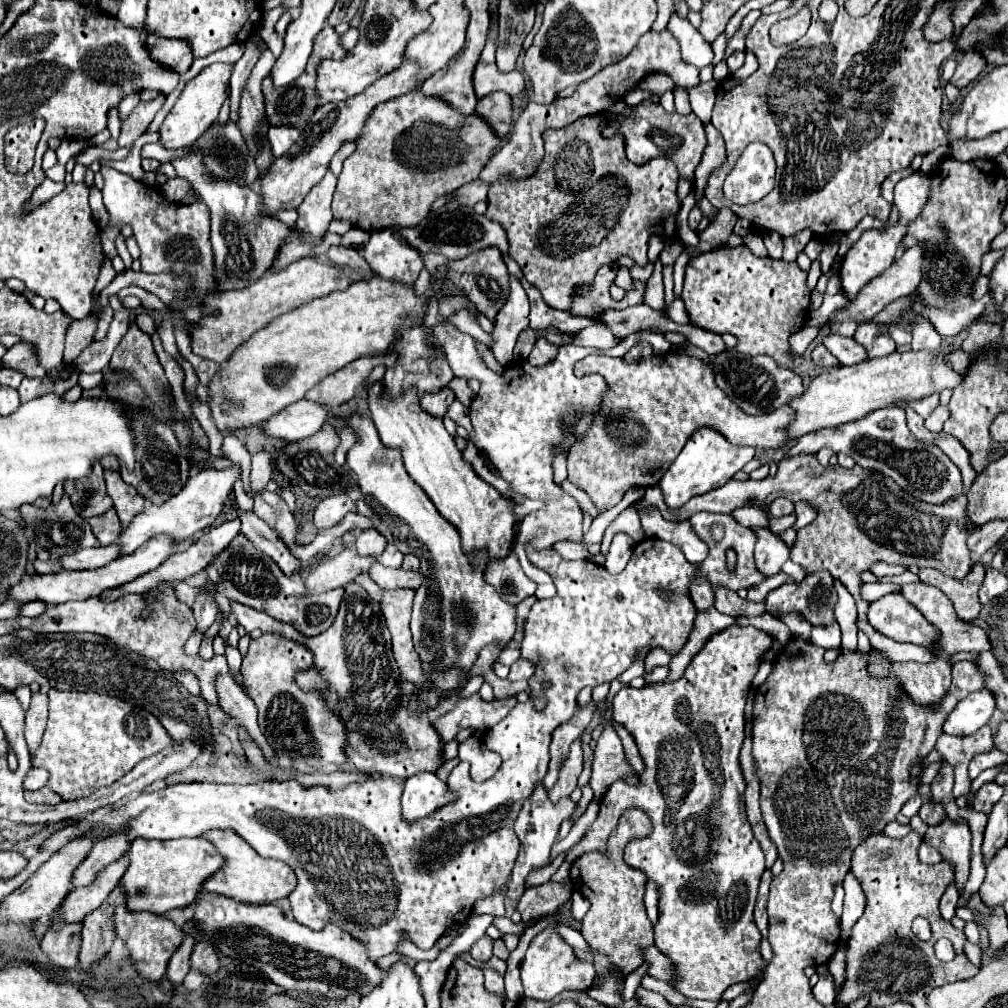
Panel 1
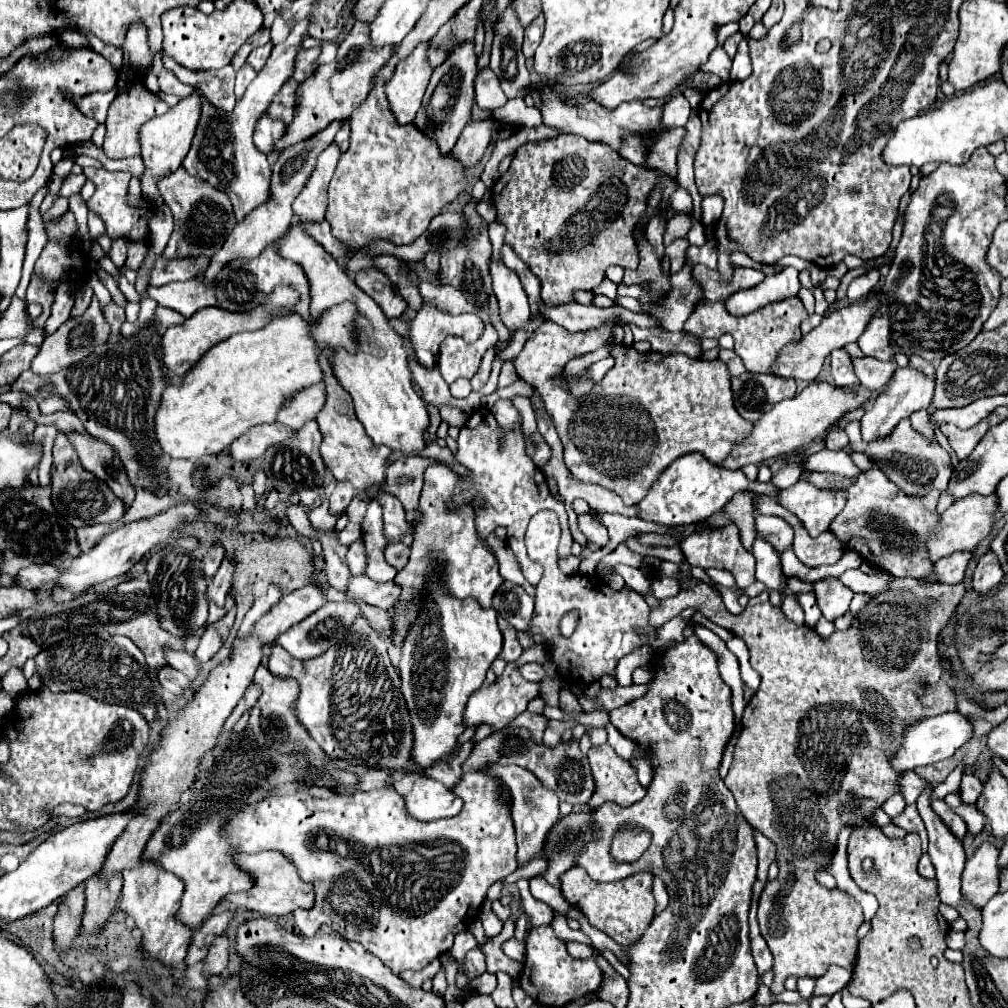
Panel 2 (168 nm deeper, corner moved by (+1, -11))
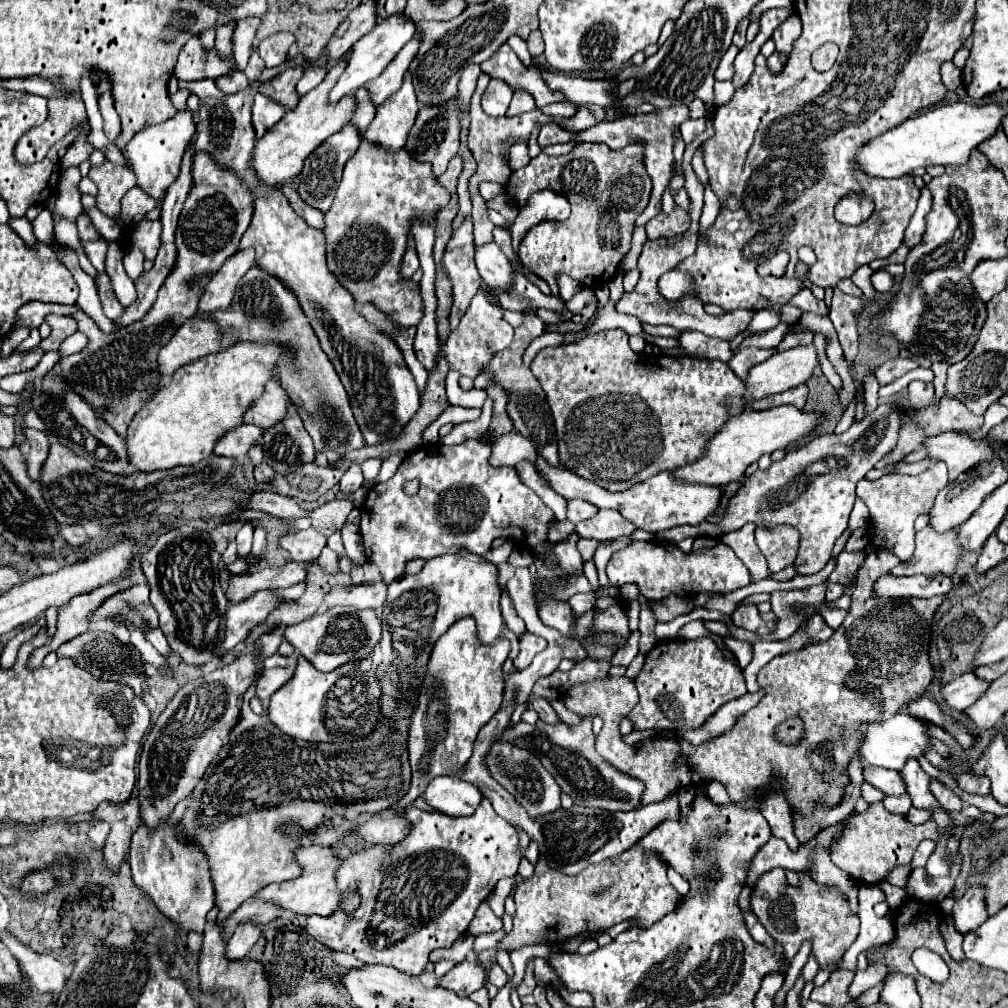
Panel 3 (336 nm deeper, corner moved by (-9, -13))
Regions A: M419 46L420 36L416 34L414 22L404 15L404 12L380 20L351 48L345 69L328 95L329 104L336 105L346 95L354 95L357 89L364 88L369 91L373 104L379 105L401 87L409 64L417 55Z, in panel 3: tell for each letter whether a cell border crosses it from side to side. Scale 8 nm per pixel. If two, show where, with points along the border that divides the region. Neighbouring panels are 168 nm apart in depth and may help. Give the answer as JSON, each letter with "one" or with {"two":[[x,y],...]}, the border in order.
{"A":{"two":[[416,35],[389,62],[364,87]]}}

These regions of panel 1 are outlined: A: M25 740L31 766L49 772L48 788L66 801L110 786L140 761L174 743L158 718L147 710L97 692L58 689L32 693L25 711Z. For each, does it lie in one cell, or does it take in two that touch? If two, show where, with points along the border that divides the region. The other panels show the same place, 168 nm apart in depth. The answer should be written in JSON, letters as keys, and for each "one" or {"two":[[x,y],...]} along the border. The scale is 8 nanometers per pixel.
{"A":{"two":[[46,692],[47,717],[45,727],[37,747],[29,749]]}}

